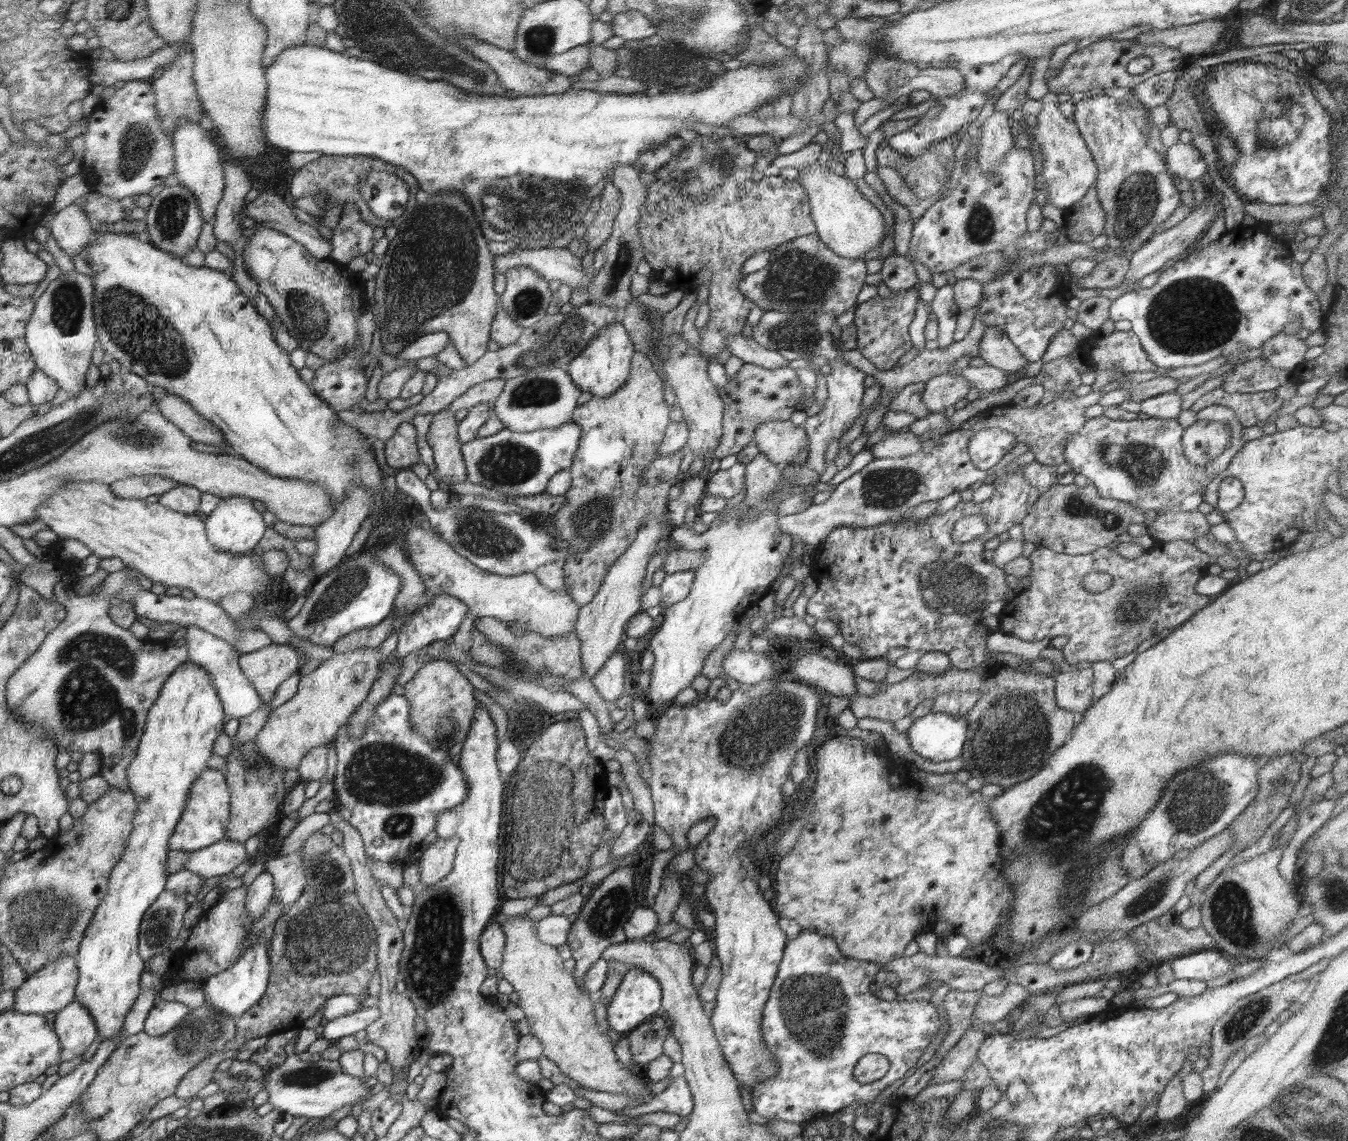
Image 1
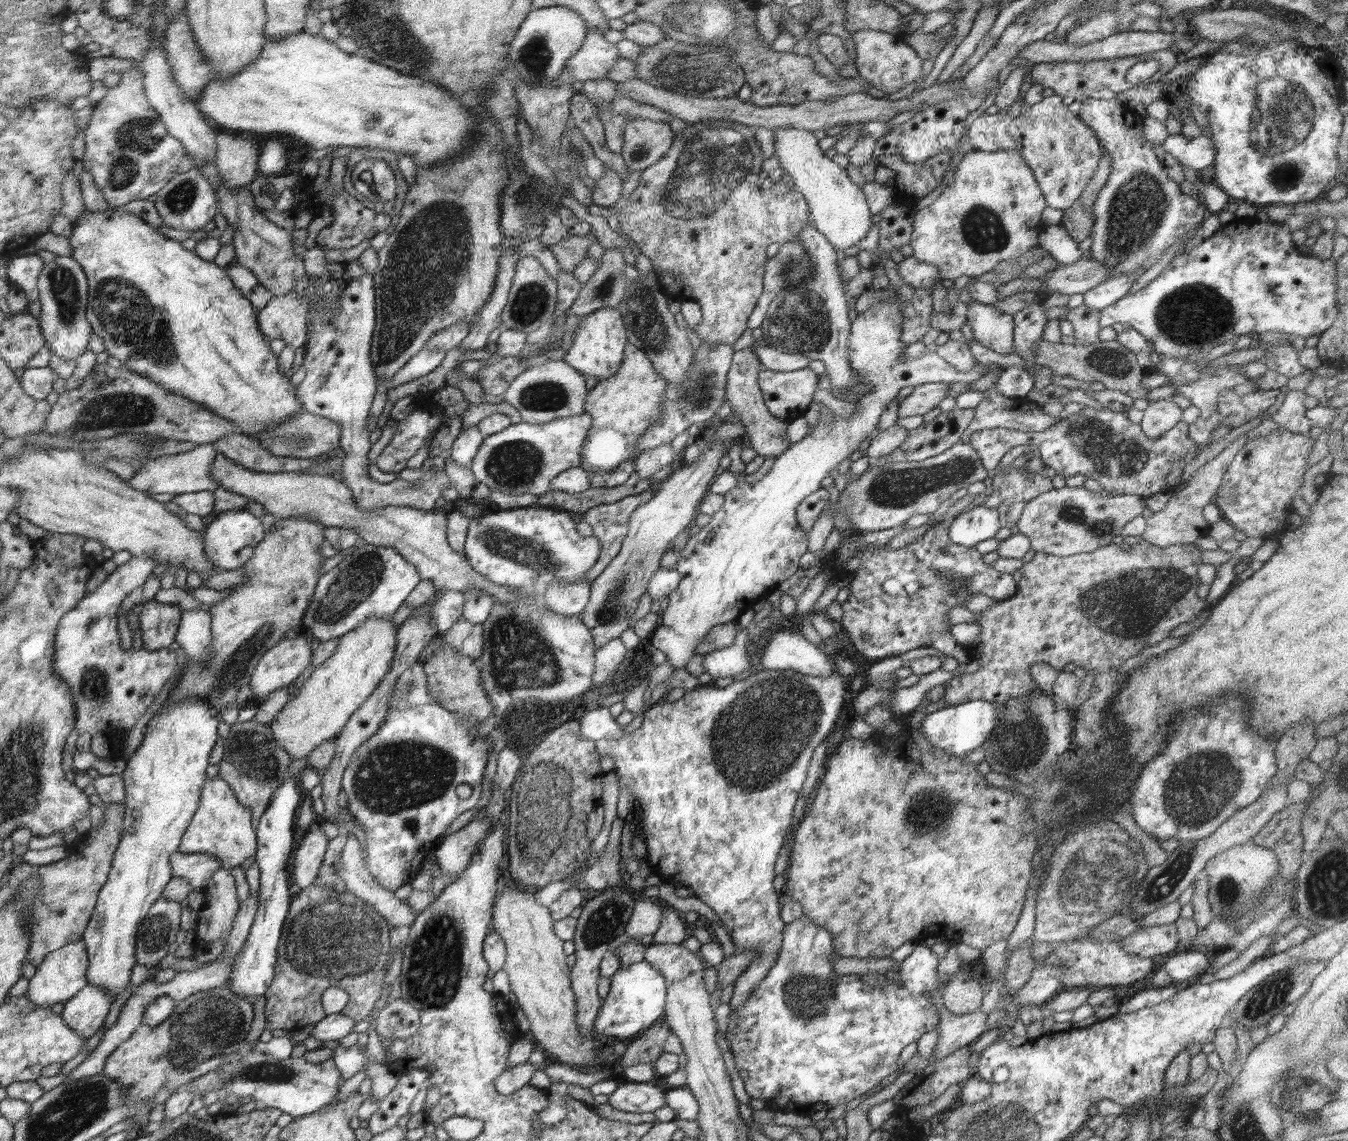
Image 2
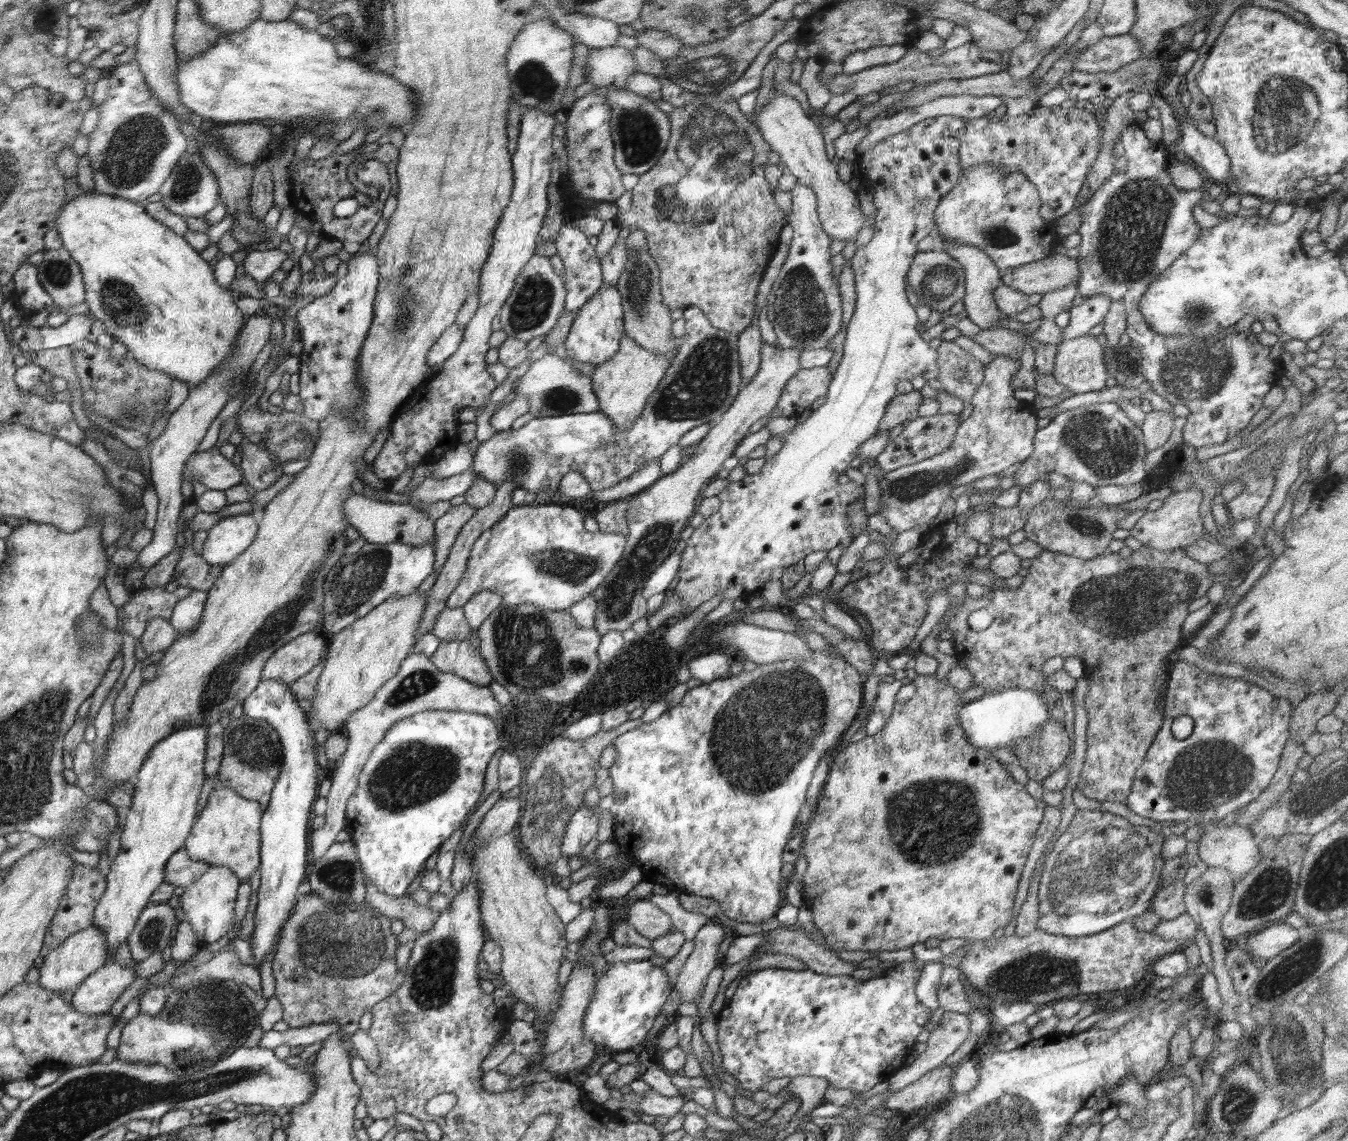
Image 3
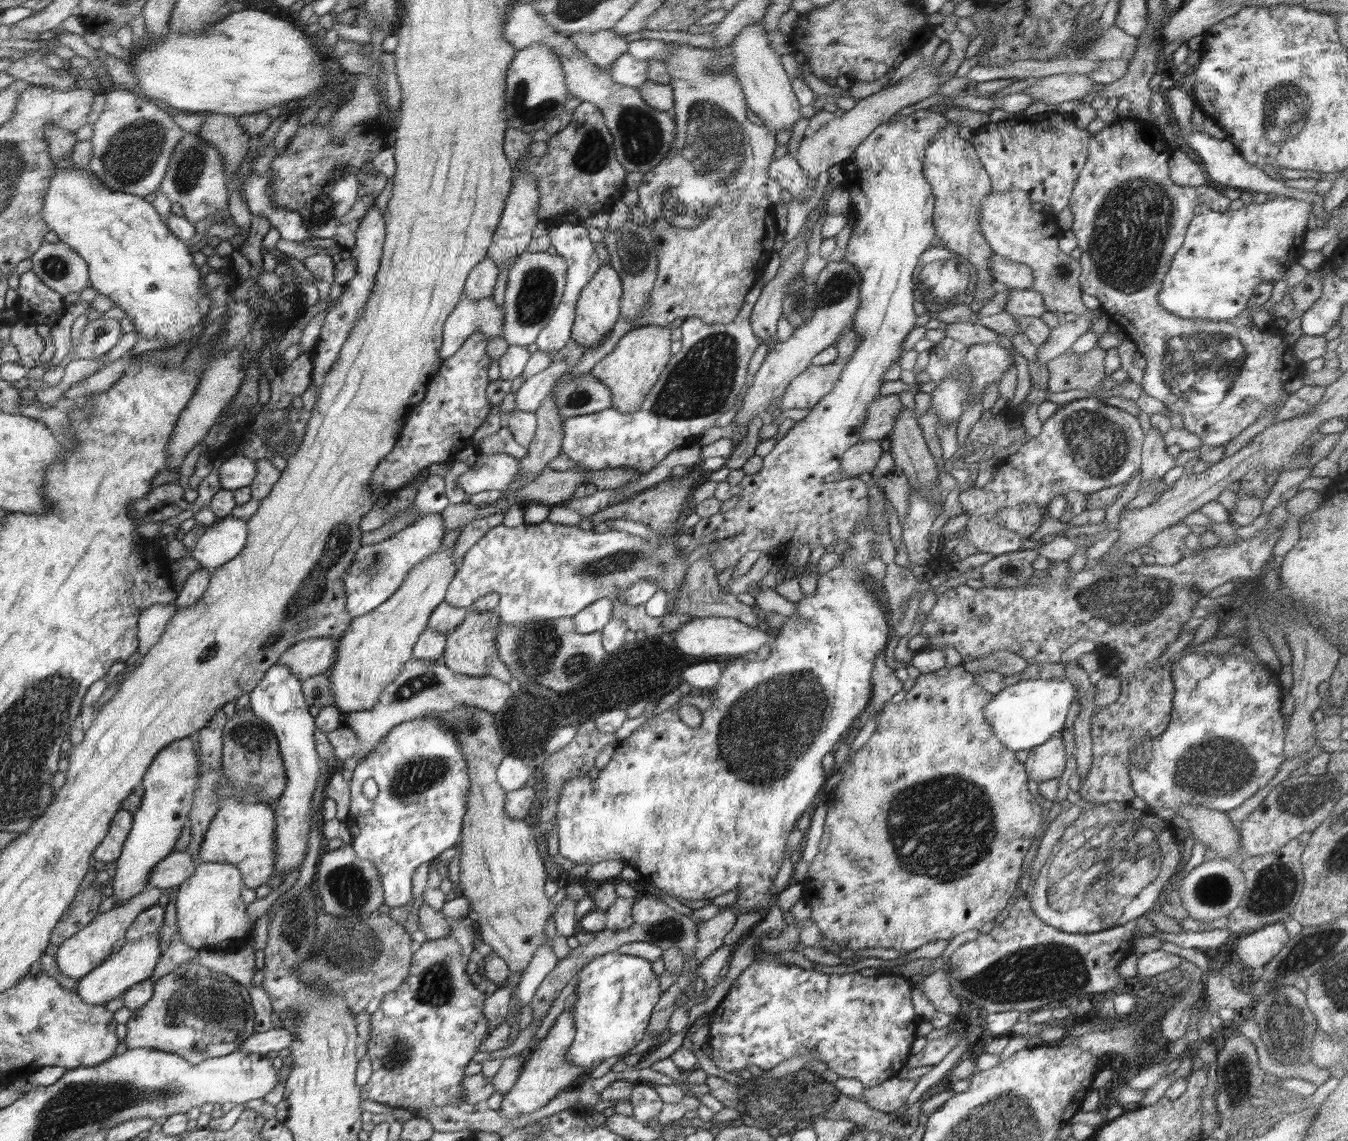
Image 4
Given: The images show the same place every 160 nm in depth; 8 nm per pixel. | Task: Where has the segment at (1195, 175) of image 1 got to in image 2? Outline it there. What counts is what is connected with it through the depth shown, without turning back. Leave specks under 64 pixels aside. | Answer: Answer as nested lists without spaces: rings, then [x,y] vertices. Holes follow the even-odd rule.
[[[1169,134],[1163,142],[1163,149],[1183,167],[1200,172],[1214,162],[1217,150],[1212,144],[1211,139],[1204,134],[1196,137]]]

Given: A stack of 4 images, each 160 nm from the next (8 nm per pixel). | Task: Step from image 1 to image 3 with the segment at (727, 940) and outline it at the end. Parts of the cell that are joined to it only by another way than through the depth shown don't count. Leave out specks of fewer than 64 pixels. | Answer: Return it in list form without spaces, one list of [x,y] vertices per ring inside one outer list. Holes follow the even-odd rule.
[[[835,650],[835,653],[825,651],[813,651],[804,660],[785,660],[774,664],[766,664],[757,667],[753,671],[742,671],[740,674],[728,675],[720,680],[702,683],[694,688],[689,688],[682,701],[670,707],[658,719],[643,723],[638,728],[629,730],[619,737],[611,740],[617,752],[617,759],[608,768],[612,778],[613,788],[624,794],[624,800],[616,800],[614,795],[607,795],[599,800],[597,806],[589,807],[585,804],[579,808],[573,820],[570,820],[565,834],[563,853],[566,858],[581,853],[581,850],[593,838],[598,836],[598,814],[600,810],[608,810],[612,814],[614,840],[621,852],[630,856],[643,872],[643,878],[654,884],[661,884],[668,890],[678,893],[696,894],[702,898],[714,898],[720,903],[721,912],[729,919],[738,923],[762,924],[776,917],[776,912],[784,903],[785,882],[780,875],[782,868],[782,852],[787,848],[798,829],[798,812],[805,803],[806,789],[812,780],[814,769],[830,748],[842,746],[844,731],[854,722],[858,716],[864,699],[863,685],[865,677],[858,669],[848,664],[844,657]]]

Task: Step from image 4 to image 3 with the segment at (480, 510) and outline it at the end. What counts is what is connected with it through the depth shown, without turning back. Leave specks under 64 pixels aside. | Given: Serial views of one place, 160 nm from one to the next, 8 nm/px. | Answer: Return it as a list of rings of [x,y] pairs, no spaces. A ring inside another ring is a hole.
[[[464,503],[460,506],[451,506],[448,513],[436,520],[435,542],[433,543],[435,548],[434,573],[441,571],[462,526],[474,514],[476,514],[476,509]]]

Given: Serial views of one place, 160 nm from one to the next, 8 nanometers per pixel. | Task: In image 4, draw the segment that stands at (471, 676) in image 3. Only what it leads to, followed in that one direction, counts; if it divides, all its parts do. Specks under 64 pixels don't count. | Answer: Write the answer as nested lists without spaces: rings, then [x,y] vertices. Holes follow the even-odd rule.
[[[468,610],[465,619],[456,627],[456,630],[446,634],[442,658],[445,665],[458,674],[476,677],[492,676],[509,684],[512,672],[501,661],[495,643],[498,621],[500,618],[497,610]]]

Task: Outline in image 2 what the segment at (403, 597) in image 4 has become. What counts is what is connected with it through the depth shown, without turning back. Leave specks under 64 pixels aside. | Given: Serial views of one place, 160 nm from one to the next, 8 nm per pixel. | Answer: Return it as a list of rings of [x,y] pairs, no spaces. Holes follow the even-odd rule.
[[[373,616],[362,626],[341,636],[337,649],[326,655],[324,662],[296,689],[284,709],[269,724],[277,745],[294,760],[300,760],[312,754],[322,743],[334,740],[388,674],[397,643],[397,630],[392,616]]]

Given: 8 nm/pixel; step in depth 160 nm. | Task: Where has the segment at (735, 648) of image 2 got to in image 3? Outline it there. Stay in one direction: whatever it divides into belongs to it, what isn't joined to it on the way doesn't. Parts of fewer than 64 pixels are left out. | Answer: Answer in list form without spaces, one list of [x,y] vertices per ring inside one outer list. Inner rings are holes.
[[[718,651],[694,657],[686,664],[692,678],[698,678],[703,683],[720,680],[728,676],[730,670],[730,658]]]

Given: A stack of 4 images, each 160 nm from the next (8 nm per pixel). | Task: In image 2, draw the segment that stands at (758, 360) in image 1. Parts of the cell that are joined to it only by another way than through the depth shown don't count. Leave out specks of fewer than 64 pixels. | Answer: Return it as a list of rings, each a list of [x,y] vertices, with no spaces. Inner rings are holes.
[[[756,343],[753,353],[757,360],[763,364],[764,370],[773,370],[774,372],[802,370],[811,361],[810,358],[803,354],[788,354],[772,347],[770,344],[761,346]]]

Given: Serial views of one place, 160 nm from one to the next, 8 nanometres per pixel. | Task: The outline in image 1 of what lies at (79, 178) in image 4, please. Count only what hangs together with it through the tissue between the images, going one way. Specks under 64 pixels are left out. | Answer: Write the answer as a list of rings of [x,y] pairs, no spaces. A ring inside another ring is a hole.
[[[97,233],[90,241],[85,250],[85,258],[94,270],[94,302],[93,311],[96,321],[97,335],[101,347],[105,349],[108,359],[117,360],[122,365],[123,370],[132,371],[145,378],[151,385],[163,388],[168,393],[182,397],[189,401],[200,416],[209,420],[222,431],[226,437],[228,447],[232,448],[234,455],[250,462],[254,467],[262,469],[264,473],[274,477],[284,479],[306,481],[306,483],[320,483],[328,491],[330,503],[340,506],[338,503],[345,500],[344,492],[354,483],[356,487],[365,488],[368,493],[372,493],[372,506],[370,515],[374,510],[382,506],[382,494],[378,486],[382,486],[382,472],[376,464],[374,458],[374,448],[366,442],[364,436],[360,436],[358,430],[349,428],[342,421],[339,421],[338,412],[334,410],[309,384],[304,382],[298,373],[299,370],[292,366],[289,352],[286,352],[277,342],[277,336],[273,332],[273,325],[267,317],[262,316],[254,306],[249,297],[245,295],[237,285],[229,272],[220,272],[210,267],[191,267],[188,263],[169,252],[164,252],[156,248],[149,241],[144,243],[134,234],[112,234]]]

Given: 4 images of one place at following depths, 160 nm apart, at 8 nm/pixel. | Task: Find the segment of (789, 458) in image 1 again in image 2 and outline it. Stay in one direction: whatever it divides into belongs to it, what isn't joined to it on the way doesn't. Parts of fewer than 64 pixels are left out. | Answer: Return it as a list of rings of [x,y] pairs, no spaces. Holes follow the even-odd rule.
[[[753,346],[734,351],[730,370],[727,372],[727,381],[725,386],[725,397],[731,405],[731,412],[737,414],[740,424],[746,427],[744,442],[752,447],[759,456],[769,458],[780,457],[788,447],[790,442],[785,440],[789,421],[783,421],[776,418],[766,406],[762,391],[758,386],[758,373],[764,370],[763,364],[757,360],[753,353]]]

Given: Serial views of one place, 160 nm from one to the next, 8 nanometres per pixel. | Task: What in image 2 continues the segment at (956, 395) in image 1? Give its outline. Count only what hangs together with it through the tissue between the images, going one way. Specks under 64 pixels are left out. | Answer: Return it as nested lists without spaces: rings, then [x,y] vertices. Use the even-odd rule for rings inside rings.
[[[929,382],[916,386],[899,406],[898,418],[901,422],[910,416],[922,416],[939,406],[946,398],[948,385],[943,382]]]

